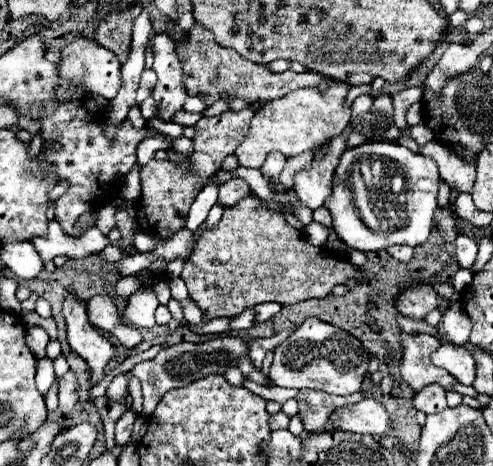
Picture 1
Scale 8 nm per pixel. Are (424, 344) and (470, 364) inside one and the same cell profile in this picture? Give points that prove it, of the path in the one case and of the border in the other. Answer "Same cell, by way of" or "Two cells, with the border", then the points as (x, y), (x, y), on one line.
Two cells, with the border (441, 344), (441, 347), (432, 353), (431, 362), (436, 367), (445, 369), (450, 375), (453, 375), (458, 383), (472, 386)

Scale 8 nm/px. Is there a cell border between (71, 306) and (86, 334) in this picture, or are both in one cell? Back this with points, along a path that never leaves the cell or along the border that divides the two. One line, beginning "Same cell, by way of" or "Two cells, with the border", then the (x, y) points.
Same cell, by way of (77, 310), (83, 336)

